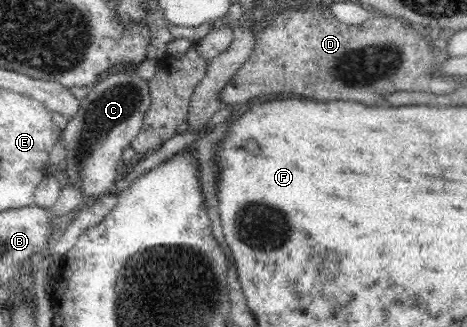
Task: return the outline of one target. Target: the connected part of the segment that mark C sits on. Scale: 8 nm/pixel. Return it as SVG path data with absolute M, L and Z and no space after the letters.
M136 70L108 75L81 100L76 116L63 132L62 146L66 150L67 184L82 188L86 202L91 202L108 189L112 189L119 172L118 163L124 149L140 134L144 117L152 105L149 81L142 79Z

